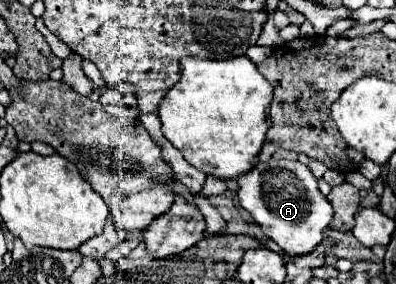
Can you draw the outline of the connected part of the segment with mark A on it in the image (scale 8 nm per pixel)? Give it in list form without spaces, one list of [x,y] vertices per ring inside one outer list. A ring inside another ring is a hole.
[[[271,159],[269,163],[255,163],[249,173],[239,175],[235,181],[239,185],[237,197],[241,207],[255,219],[265,237],[281,247],[285,261],[311,253],[323,241],[323,231],[333,219],[333,209],[307,165]]]

